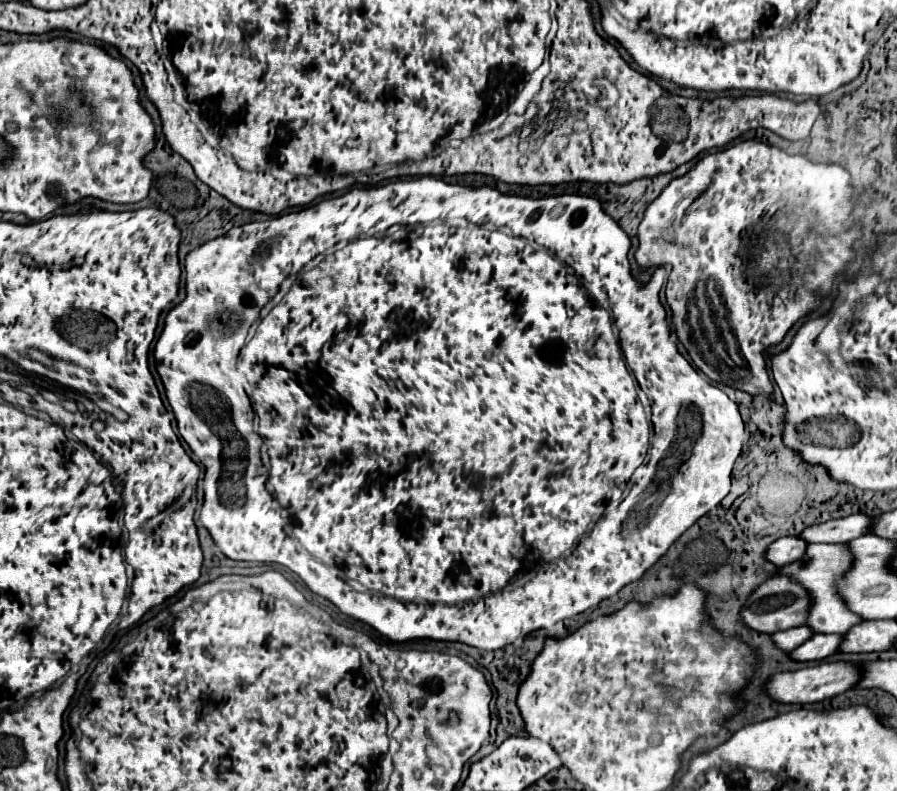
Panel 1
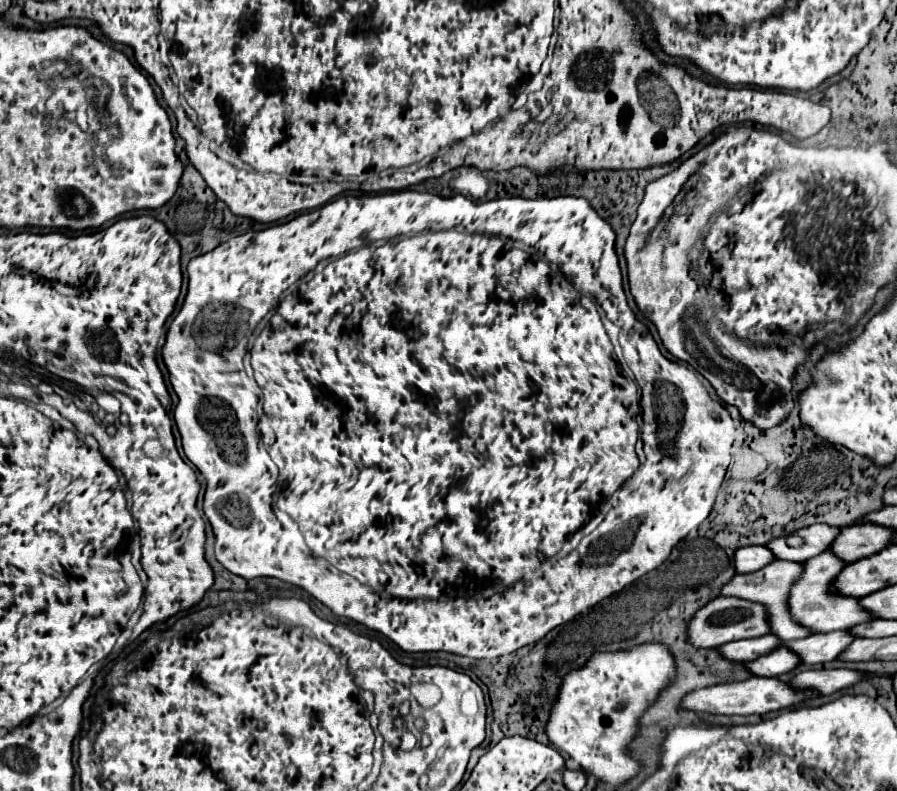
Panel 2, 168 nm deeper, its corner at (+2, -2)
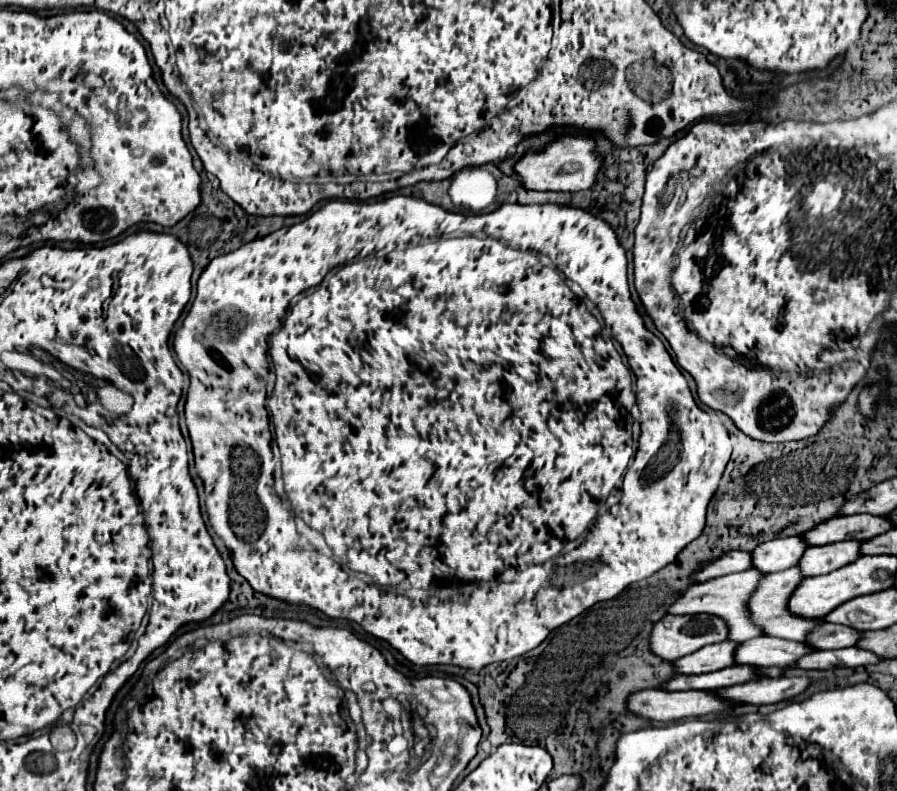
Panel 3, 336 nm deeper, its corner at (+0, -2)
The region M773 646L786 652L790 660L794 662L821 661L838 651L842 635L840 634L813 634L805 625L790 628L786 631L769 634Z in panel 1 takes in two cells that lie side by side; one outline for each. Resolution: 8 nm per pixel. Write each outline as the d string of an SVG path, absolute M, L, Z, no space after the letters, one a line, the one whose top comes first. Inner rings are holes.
M805 625L769 634L773 646L778 647L778 649L786 653L796 649L797 646L800 646L810 636L813 636L813 633Z
M813 634L787 654L794 662L821 661L838 651L841 638L840 634Z

